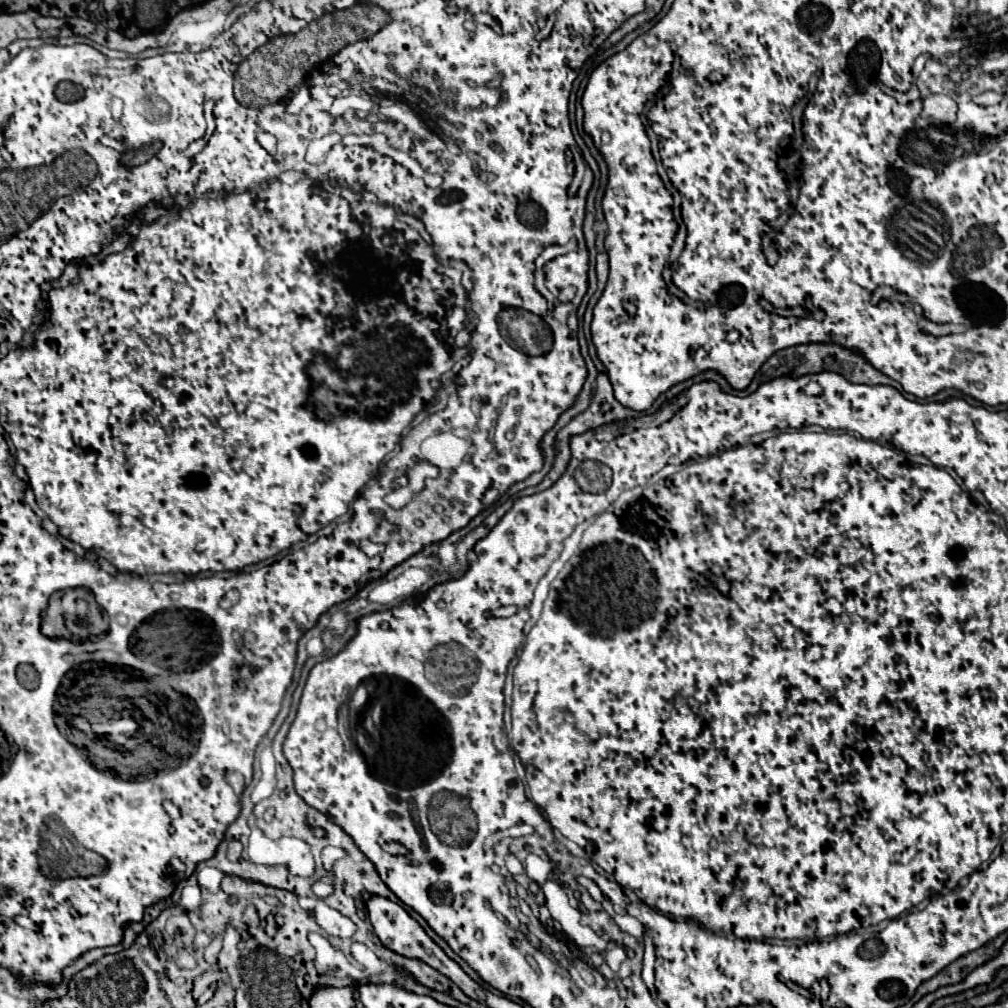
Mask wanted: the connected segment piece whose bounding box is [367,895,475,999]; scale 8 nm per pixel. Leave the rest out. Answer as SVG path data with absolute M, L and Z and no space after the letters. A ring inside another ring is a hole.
M371 895L371 897L367 899L367 915L369 915L369 921L371 921L371 925L373 925L373 931L377 933L379 941L381 941L387 949L429 963L433 969L437 969L437 971L443 973L447 979L451 979L468 997L475 999L474 991L469 987L471 986L470 984L475 984L475 981L427 937L427 933L423 931L423 927L421 927L415 919L411 919L411 917L407 915L407 911L405 911L401 905L393 903L393 901L389 901L389 899L381 897L381 895ZM399 937L401 937L401 947L399 947Z

